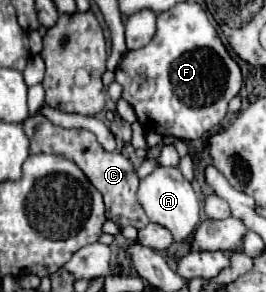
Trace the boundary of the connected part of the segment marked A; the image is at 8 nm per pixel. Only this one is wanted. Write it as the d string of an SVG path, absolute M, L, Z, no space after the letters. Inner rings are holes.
M173 167L155 169L151 175L141 179L137 197L139 197L141 207L147 213L149 221L169 229L177 243L183 243L187 237L191 237L191 233L195 233L195 229L199 225L201 203L199 203L197 193L193 191L191 183L183 177L183 173L179 169L173 169Z

